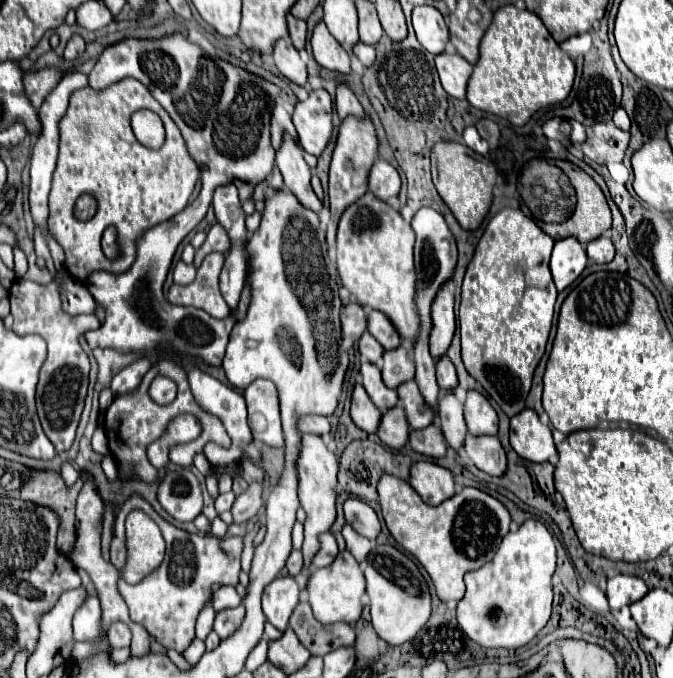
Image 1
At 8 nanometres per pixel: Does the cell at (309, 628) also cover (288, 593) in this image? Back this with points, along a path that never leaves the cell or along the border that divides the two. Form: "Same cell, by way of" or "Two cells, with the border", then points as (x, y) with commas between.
Two cells, with the border (289, 626), (288, 623), (291, 614), (293, 613), (293, 610), (295, 610), (295, 608), (297, 607), (297, 604), (300, 602), (300, 599), (302, 597)

